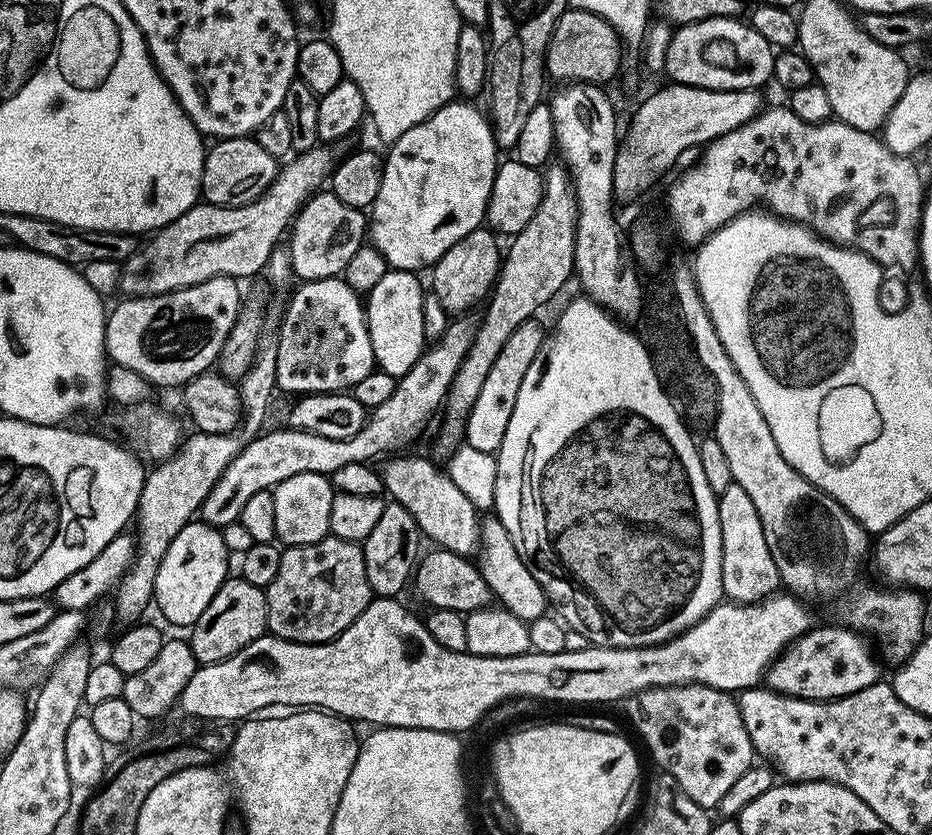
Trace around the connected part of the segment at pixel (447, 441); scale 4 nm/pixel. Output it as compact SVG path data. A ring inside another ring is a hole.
M567 167L551 168L543 173L544 190L539 193L536 213L529 220L523 221L519 231L511 237L512 245L509 248L507 245L503 253L500 275L497 276L496 286L483 309L485 312L480 320L480 328L476 331L476 337L462 366L458 366L458 374L454 374L454 382L447 395L450 401L447 405L448 413L436 436L436 448L441 452L441 457L451 456L464 440L464 427L470 410L474 410L474 402L478 402L482 382L486 382L486 374L490 374L490 366L494 366L498 354L502 354L502 346L506 346L510 334L514 334L514 330L518 330L518 326L522 326L527 320L533 319L537 315L536 311L547 300L554 299L563 290L568 279L573 279L576 189L572 187Z

